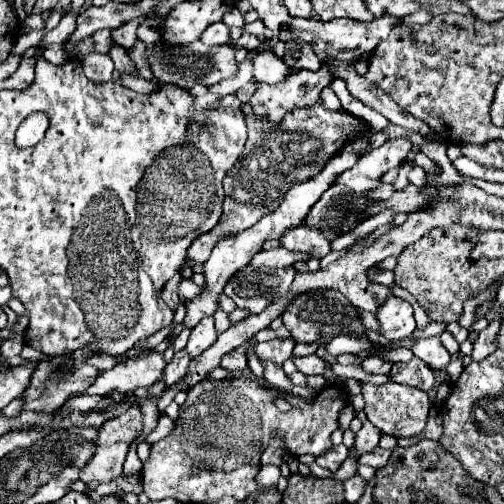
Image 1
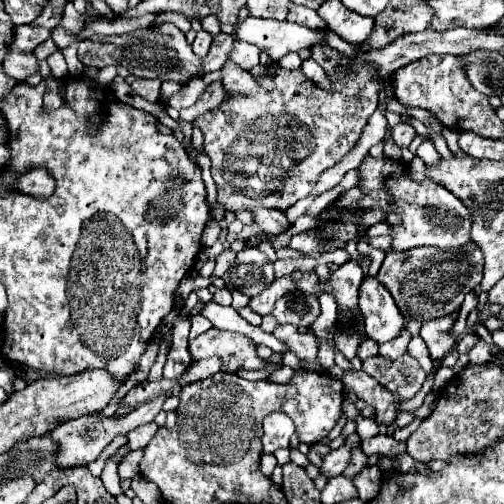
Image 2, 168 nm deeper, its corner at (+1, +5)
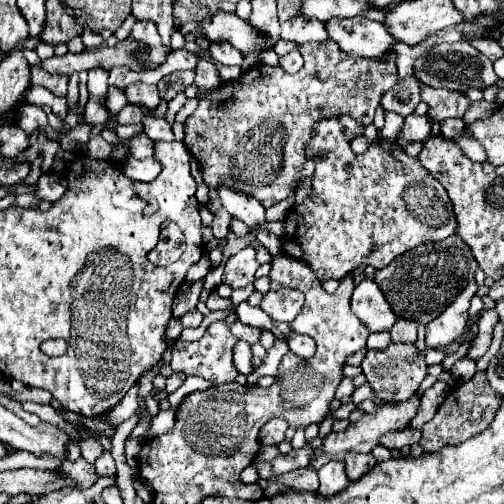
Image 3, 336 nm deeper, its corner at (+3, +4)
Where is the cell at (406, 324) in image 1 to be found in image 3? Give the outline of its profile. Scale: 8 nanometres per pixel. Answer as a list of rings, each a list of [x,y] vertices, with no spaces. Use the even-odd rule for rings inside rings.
[[[364,279],[356,285],[352,295],[352,313],[360,319],[360,323],[364,323],[364,327],[368,327],[370,333],[390,331],[396,323],[396,315],[372,279]]]

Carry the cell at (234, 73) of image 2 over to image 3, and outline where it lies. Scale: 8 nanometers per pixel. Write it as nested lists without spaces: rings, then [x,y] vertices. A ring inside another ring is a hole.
[[[204,59],[198,61],[194,85],[196,85],[196,87],[202,87],[202,89],[214,89],[214,87],[220,85],[220,73],[218,73],[218,69],[214,67],[214,63],[204,61]]]

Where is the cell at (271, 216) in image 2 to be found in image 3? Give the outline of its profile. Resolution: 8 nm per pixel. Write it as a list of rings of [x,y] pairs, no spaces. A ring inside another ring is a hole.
[[[220,187],[218,195],[222,199],[224,209],[232,217],[244,221],[248,227],[256,227],[256,225],[266,221],[264,205],[258,199],[254,199],[250,193],[234,191],[234,189],[228,189],[228,187]]]

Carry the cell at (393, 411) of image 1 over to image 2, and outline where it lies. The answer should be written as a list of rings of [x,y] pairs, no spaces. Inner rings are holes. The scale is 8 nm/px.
[[[364,370],[344,372],[342,384],[346,386],[346,390],[356,392],[368,406],[376,408],[374,420],[378,424],[390,426],[396,420],[400,400],[394,398],[382,384],[378,384],[374,378],[370,378]]]

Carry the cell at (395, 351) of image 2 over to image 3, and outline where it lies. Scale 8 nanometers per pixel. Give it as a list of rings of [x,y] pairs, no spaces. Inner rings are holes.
[[[398,319],[390,331],[392,343],[414,343],[416,329],[418,329],[418,323],[412,323],[410,319]]]

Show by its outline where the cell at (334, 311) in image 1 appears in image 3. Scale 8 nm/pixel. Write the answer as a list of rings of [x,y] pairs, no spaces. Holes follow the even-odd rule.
[[[280,289],[270,291],[264,295],[260,307],[274,319],[274,321],[286,321],[292,323],[296,315],[300,313],[300,307],[304,307],[304,293],[296,289]]]

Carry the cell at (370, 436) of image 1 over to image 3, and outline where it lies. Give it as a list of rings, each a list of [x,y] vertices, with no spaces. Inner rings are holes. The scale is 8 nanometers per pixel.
[[[304,467],[304,469],[296,469],[292,473],[284,473],[278,477],[278,481],[292,487],[294,491],[316,491],[320,485],[318,471],[314,467]]]

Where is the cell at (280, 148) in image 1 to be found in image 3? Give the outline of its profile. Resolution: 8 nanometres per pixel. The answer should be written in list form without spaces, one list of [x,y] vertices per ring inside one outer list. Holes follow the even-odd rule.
[[[332,39],[324,41],[324,43],[304,43],[302,45],[302,57],[304,57],[304,67],[296,73],[296,75],[290,75],[286,73],[282,67],[270,67],[270,65],[264,65],[264,63],[258,63],[254,67],[250,67],[240,79],[236,81],[228,81],[228,83],[222,83],[220,87],[212,89],[212,91],[198,91],[198,109],[186,119],[184,127],[186,127],[186,145],[190,149],[190,153],[194,153],[194,157],[198,159],[200,167],[202,167],[202,177],[204,177],[204,183],[208,187],[230,187],[230,189],[242,189],[242,191],[250,191],[254,195],[260,195],[260,199],[264,199],[266,195],[266,189],[268,189],[268,203],[272,205],[272,201],[282,201],[282,199],[288,199],[294,195],[294,191],[298,189],[298,171],[300,167],[306,163],[306,157],[304,157],[304,143],[308,143],[308,135],[312,135],[312,127],[316,125],[316,119],[326,119],[326,117],[336,117],[336,115],[352,115],[352,119],[356,119],[356,123],[360,125],[368,125],[372,123],[374,119],[374,111],[376,107],[380,105],[380,99],[382,95],[392,89],[397,83],[397,67],[396,67],[396,51],[392,49],[392,55],[388,55],[388,59],[384,59],[386,63],[372,63],[370,59],[352,59],[350,55],[344,55],[344,51],[340,51],[336,47],[336,43],[332,43]]]

